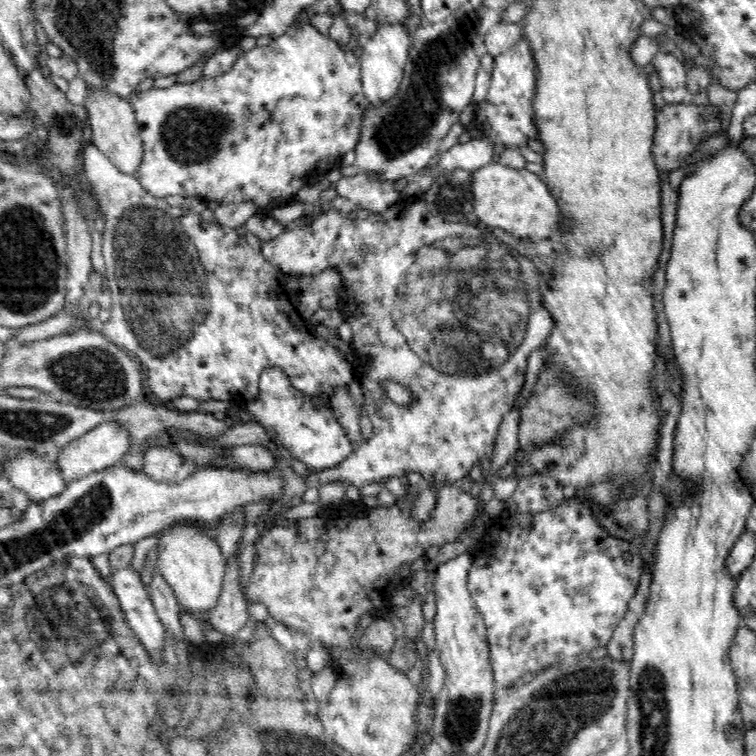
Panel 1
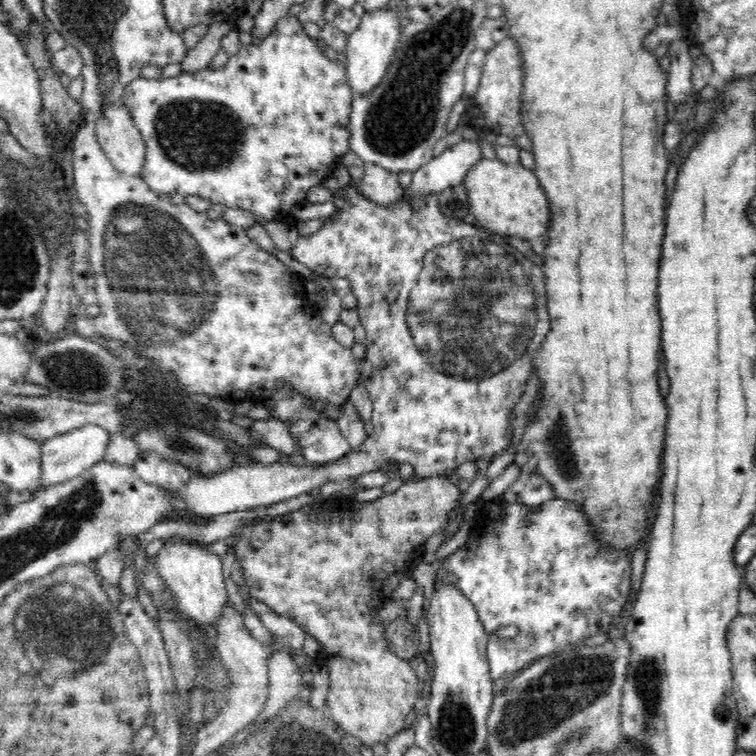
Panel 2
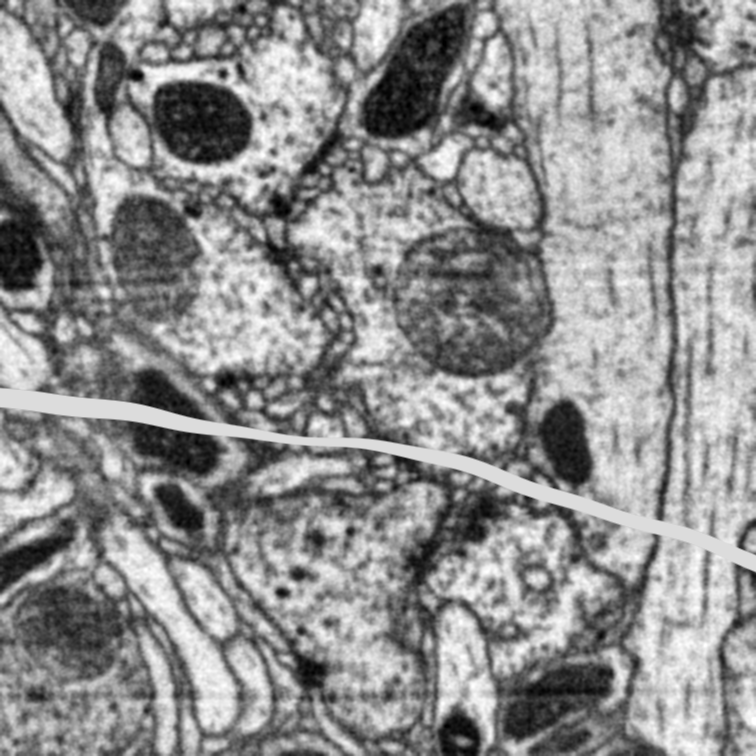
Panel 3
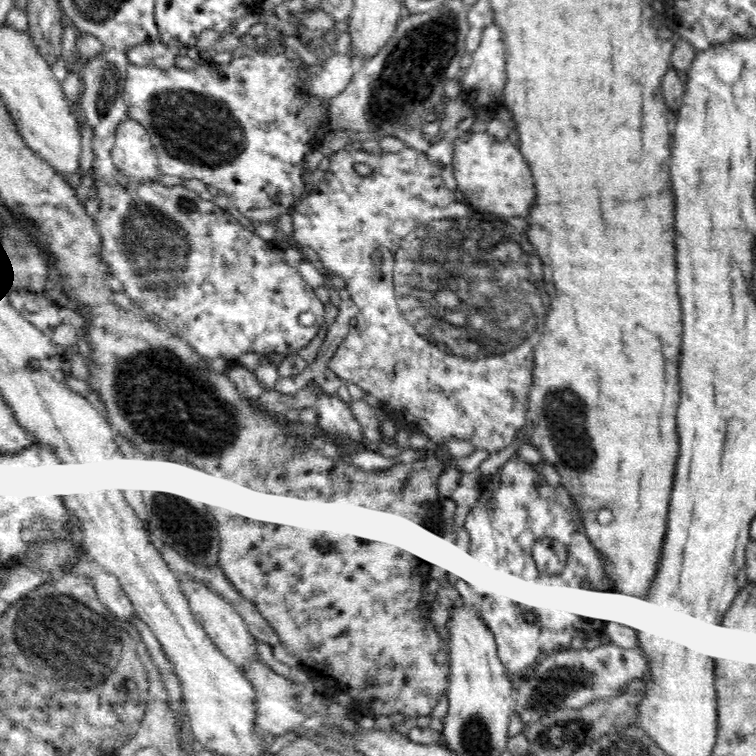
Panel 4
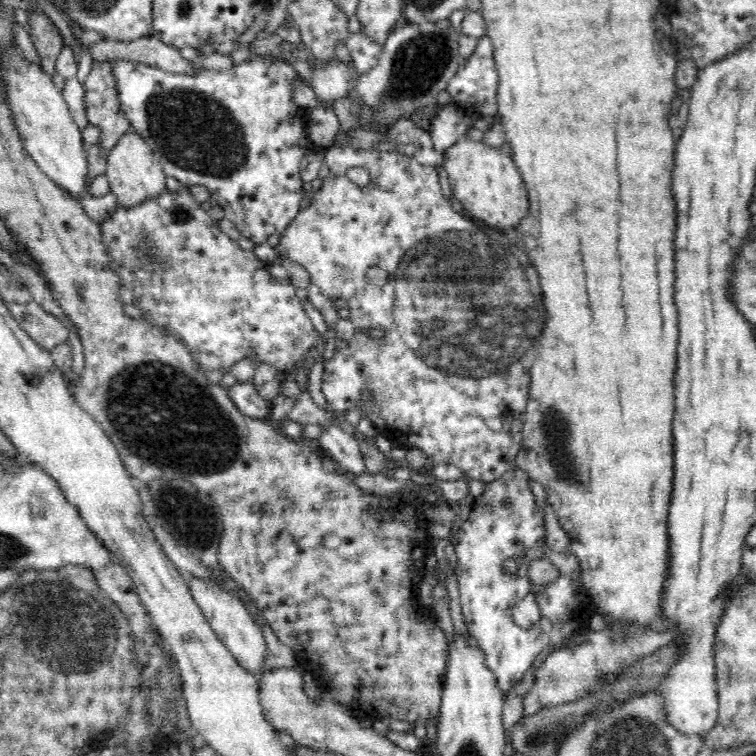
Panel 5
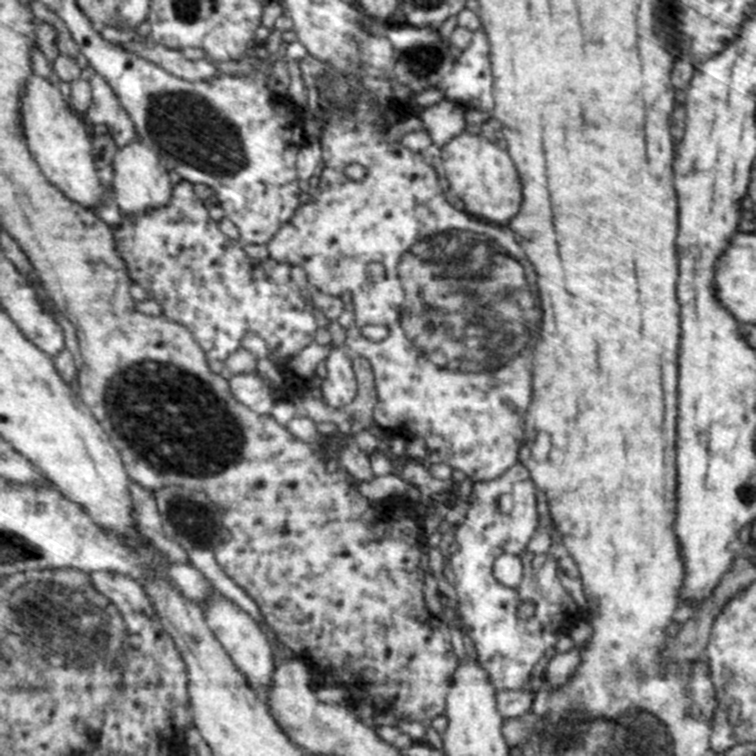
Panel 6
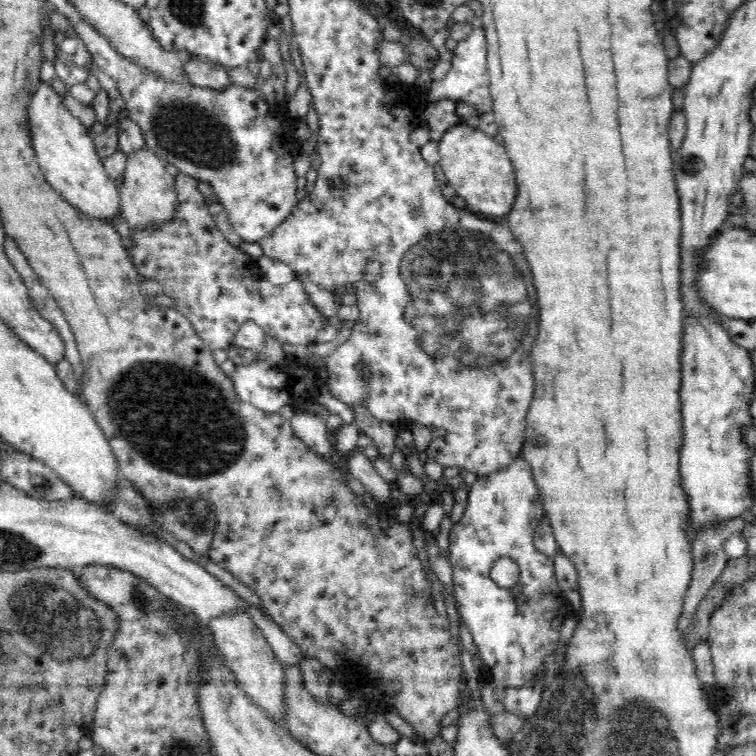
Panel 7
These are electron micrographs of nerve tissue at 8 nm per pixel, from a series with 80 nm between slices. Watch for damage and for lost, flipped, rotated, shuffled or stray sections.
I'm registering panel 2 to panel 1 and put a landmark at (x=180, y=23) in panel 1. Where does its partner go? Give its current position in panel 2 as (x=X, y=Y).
(x=176, y=22)

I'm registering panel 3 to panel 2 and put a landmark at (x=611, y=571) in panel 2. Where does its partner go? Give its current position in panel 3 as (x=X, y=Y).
(x=611, y=581)

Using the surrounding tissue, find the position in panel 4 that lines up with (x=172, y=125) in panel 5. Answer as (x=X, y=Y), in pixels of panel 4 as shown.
(x=172, y=121)

